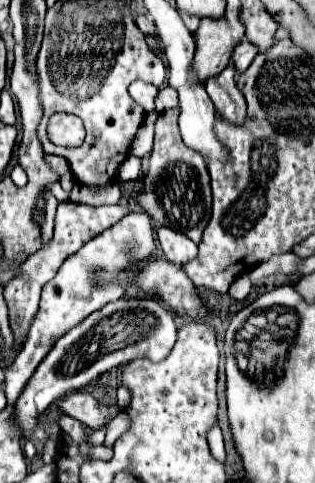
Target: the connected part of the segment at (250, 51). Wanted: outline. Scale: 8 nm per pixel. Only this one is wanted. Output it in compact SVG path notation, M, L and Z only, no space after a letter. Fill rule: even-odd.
M243 39L243 41L235 47L233 57L231 57L231 63L235 65L237 73L243 73L243 71L251 65L251 61L253 61L253 57L255 57L255 55L257 55L255 45L251 45L251 41Z

